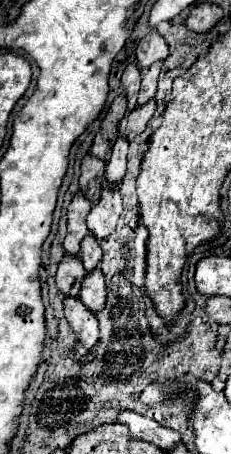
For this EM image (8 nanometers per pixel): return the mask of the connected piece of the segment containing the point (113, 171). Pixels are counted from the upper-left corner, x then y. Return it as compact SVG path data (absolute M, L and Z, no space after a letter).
M119 137L113 145L111 161L109 161L107 171L105 171L105 177L107 177L111 187L121 185L121 177L125 177L125 173L127 173L127 145L129 143L125 137Z

